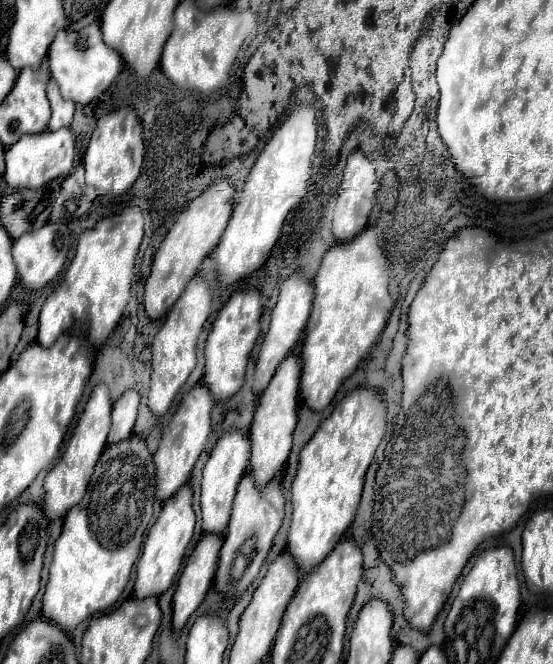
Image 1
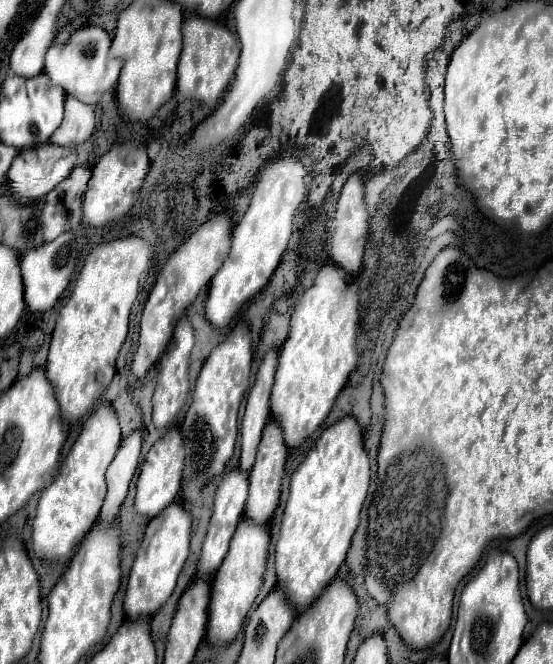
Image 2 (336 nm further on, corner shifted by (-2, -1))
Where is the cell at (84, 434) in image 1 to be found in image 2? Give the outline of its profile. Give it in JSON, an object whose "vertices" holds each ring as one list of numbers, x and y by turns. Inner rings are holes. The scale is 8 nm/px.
{"vertices":[[111,403,95,407,83,423,77,441,65,457,55,481,41,493,37,515,33,521,33,549,47,561,67,561,73,557,79,541,93,527,105,499,105,471,113,461,121,443,121,429]]}

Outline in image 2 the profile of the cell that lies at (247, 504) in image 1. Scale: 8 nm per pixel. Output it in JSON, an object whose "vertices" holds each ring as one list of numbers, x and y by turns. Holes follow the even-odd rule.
{"vertices":[[249,517,241,519,241,525,237,525,237,533,233,535,229,553,225,555,225,561,221,563,221,569,217,569,213,577,213,589,211,589,211,603,209,603,209,623,207,623,207,639,215,645,231,643,235,635,239,633,243,619,247,611,251,609,253,601,257,599,261,585,265,581,265,561,267,561,267,547,271,541,271,529,269,525,257,525,249,521]]}

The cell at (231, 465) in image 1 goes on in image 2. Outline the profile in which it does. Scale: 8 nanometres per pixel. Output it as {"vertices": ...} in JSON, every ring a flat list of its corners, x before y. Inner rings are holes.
{"vertices":[[233,469,233,471,225,473,225,477,221,479,221,483,217,487,217,493,215,493,213,515,211,515,207,537,205,537,205,543,203,543,201,559,199,559,199,565,197,565,199,575,205,575,205,577,215,575,215,571,219,569,223,557,227,555,229,541,231,541,231,537,235,533,237,523,243,517,243,509,245,509,245,501,247,501,247,487,249,487,249,481,247,481,247,473,243,469]]}

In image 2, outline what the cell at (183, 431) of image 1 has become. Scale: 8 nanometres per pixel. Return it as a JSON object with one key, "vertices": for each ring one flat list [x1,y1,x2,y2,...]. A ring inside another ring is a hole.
{"vertices":[[177,427,169,429,147,453,145,463,141,467,141,475,137,481,137,497,135,497,135,509,141,515,147,517,155,517,157,513,161,513,167,505,171,505,179,493,181,487,181,473,183,473,183,465,185,465,185,447,183,447,183,439]]}

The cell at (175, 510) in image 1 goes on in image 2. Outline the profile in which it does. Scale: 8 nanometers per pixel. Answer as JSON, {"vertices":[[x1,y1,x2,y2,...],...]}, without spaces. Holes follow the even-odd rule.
{"vertices":[[171,503,165,511,153,517,147,525,141,555,135,559,125,591,125,613,129,619,137,619,141,615,151,617,173,593,181,567,189,555,189,539,191,539,191,515,183,509,181,503]]}

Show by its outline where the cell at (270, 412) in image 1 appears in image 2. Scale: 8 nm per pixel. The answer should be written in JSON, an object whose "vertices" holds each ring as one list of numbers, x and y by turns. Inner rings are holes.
{"vertices":[[271,419,269,425,265,425,265,433,261,439,261,445,257,449,257,459,253,469,249,471,249,499,245,505,245,515,253,519,255,523,263,525,269,523,273,517,275,507,279,505,279,493,281,493,281,479,285,473,285,461,287,461,287,445,283,441,283,429,277,419]]}

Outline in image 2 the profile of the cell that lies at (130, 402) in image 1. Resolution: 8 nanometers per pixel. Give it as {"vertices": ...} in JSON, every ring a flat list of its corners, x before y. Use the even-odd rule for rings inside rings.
{"vertices":[[133,431,123,439,115,459,107,469,107,497,101,507,101,519,115,519,119,507,127,495,127,487,137,469,137,459,141,451,141,431]]}

